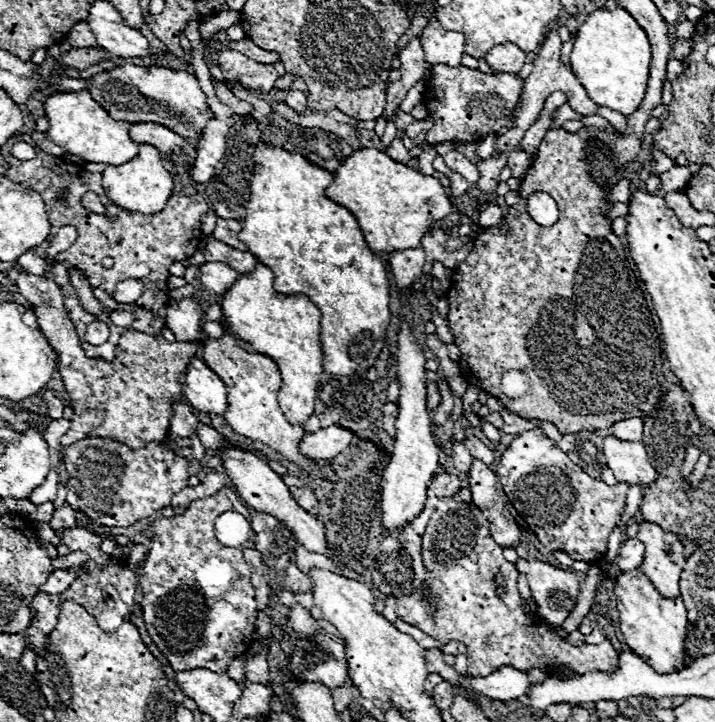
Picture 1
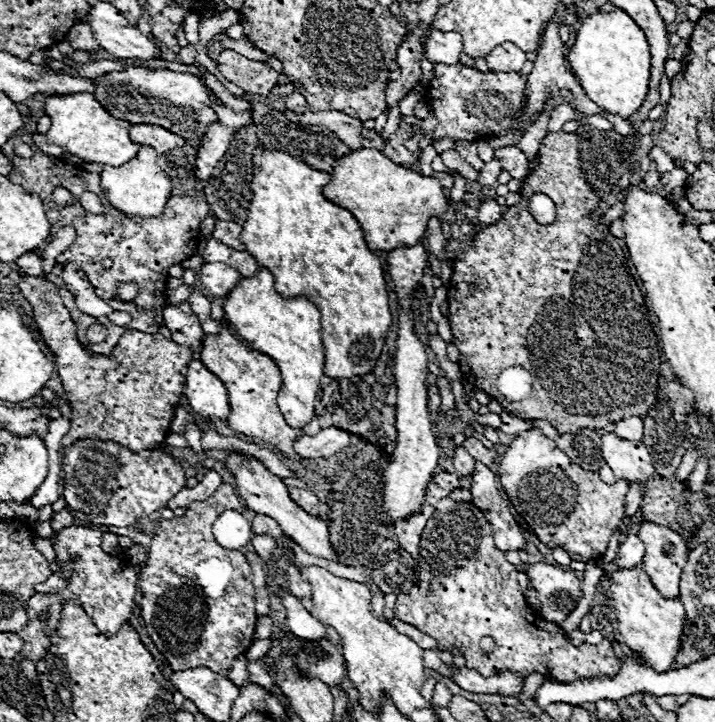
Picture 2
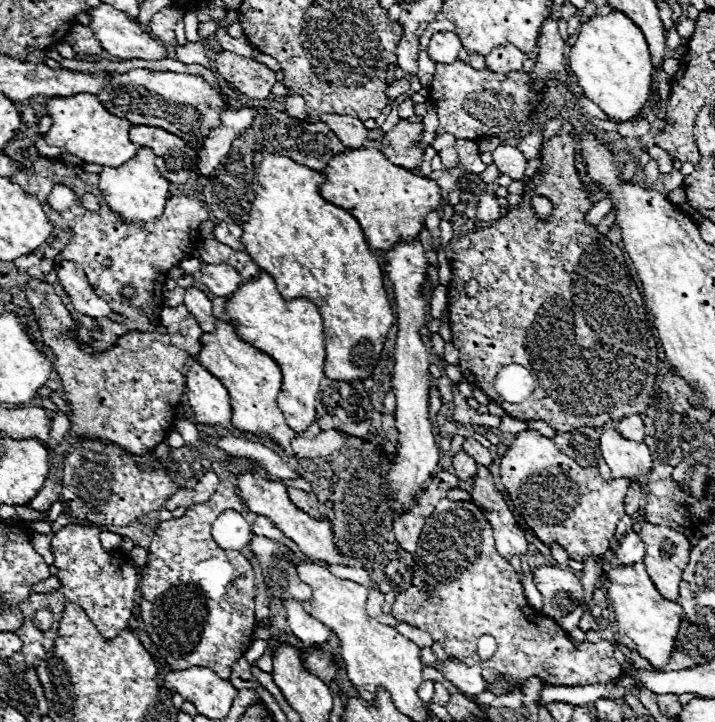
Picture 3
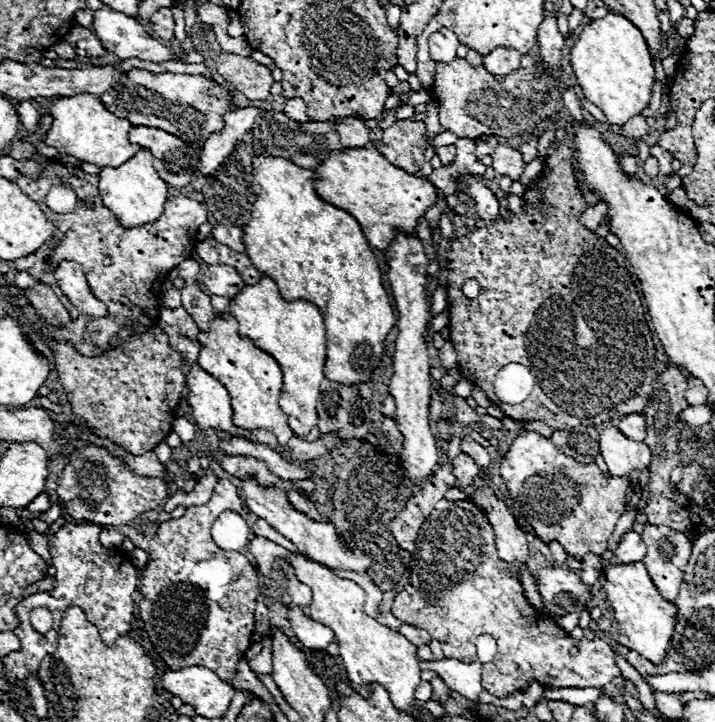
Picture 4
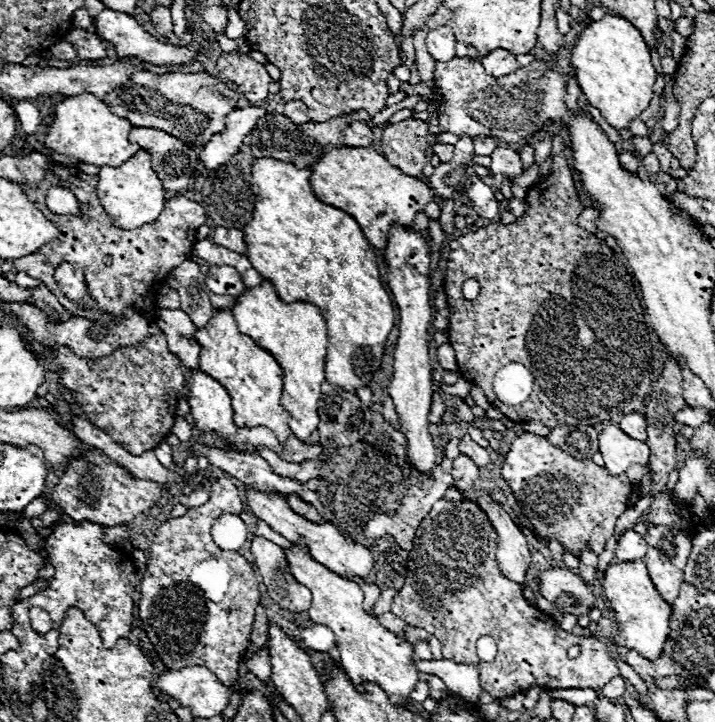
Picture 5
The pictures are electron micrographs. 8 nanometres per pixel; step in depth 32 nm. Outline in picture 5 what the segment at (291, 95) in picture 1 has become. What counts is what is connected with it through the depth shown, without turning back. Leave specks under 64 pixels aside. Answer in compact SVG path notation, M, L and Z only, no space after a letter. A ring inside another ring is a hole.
M290 100L290 102L286 102L284 116L288 116L294 124L304 124L304 122L310 120L308 118L308 108L304 106L302 100Z

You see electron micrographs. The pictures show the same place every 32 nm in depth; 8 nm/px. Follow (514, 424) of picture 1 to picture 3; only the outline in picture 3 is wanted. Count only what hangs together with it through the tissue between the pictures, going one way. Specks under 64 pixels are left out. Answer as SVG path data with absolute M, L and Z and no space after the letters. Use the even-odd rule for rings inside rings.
M502 414L502 424L500 424L500 430L502 432L508 432L508 434L518 434L522 430L528 430L528 424L524 420L518 420L518 418L512 418L508 414Z

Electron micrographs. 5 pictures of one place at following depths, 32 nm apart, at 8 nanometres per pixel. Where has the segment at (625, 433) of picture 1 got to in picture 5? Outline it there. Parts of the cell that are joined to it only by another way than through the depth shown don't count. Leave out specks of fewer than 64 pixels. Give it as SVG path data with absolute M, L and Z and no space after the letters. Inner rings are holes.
M638 412L626 414L626 416L622 416L618 426L628 436L634 436L634 440L642 440L642 442L646 440L646 418L642 414L638 414Z

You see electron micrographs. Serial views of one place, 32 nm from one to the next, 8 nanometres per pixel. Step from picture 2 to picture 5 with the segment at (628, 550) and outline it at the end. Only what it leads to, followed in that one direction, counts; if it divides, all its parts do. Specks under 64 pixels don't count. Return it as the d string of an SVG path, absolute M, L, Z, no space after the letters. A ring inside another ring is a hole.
M626 530L616 546L616 560L618 562L630 562L630 560L638 560L646 556L646 542L642 538L642 534L634 532L634 530Z

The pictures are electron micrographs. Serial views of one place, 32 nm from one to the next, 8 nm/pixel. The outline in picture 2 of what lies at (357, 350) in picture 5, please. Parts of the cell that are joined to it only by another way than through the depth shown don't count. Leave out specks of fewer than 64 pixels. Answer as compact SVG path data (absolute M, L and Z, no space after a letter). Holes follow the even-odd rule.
M258 146L254 150L254 198L248 208L246 224L238 236L246 250L256 258L260 266L266 266L276 280L276 290L286 296L310 298L322 314L322 342L324 342L324 372L334 378L364 376L374 366L382 352L386 332L392 324L392 312L388 306L388 290L380 258L368 248L358 220L338 204L324 198L322 188L330 182L330 174L316 170L304 160L294 158L280 150L266 150Z

